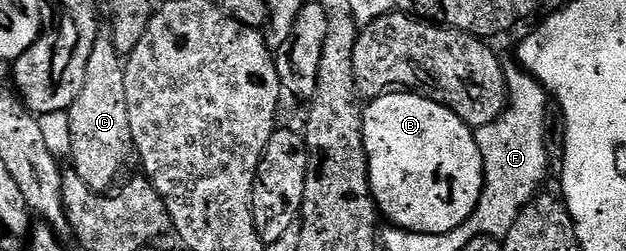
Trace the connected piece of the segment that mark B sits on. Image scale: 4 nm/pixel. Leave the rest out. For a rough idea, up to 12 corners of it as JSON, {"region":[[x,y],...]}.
{"region":[[416,91],[364,106],[373,204],[408,233],[476,211],[474,130]]}

